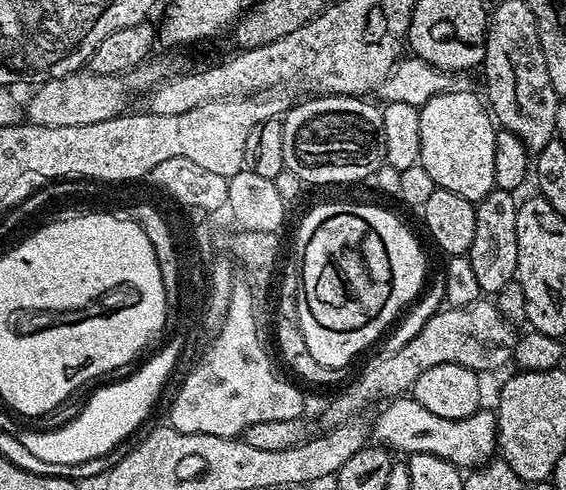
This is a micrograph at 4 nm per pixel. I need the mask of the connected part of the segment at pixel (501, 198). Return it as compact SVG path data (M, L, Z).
M494 188L492 192L476 203L475 212L475 240L471 240L471 248L467 255L475 277L479 280L479 288L489 296L496 294L503 289L509 282L514 281L517 272L517 237L515 236L515 216L519 205L518 199L508 190L499 190Z

